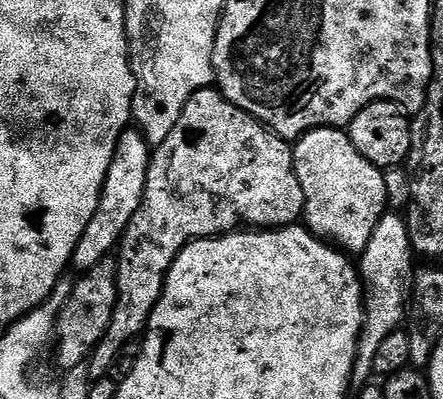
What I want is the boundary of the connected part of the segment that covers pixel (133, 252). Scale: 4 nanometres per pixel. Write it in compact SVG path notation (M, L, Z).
M216 87L200 89L195 91L195 95L191 95L191 99L187 103L187 107L183 107L183 115L179 115L179 123L175 123L175 131L171 131L171 135L167 135L167 139L163 139L163 143L156 146L152 150L149 158L149 170L147 171L147 187L145 188L145 198L141 201L139 211L135 211L135 219L131 219L131 223L125 229L125 233L121 237L121 244L115 253L117 263L117 302L115 303L115 315L111 315L111 323L107 327L107 331L103 335L103 339L93 349L93 354L88 359L90 378L110 376L113 364L117 361L117 356L125 349L125 344L132 337L140 338L145 332L146 325L149 324L149 316L151 311L155 311L155 303L161 298L161 292L165 286L167 275L171 271L171 267L175 263L175 259L184 249L193 241L199 241L203 237L222 237L225 233L234 232L238 228L237 225L241 220L250 221L254 230L262 229L284 229L293 227L304 218L305 200L303 199L303 187L299 187L299 179L295 175L295 163L293 162L293 145L286 141L285 138L277 136L276 133L265 128L260 121L249 116L247 111L243 111L239 107L232 105L228 99L223 96L221 90Z

